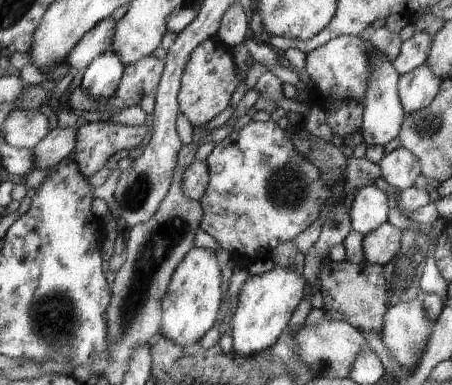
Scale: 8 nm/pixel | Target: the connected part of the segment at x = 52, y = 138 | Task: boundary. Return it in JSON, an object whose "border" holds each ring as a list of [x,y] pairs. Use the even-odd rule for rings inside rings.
{"border":[[[77,126],[70,129],[56,127],[49,134],[31,148],[36,163],[34,168],[47,170],[58,164],[62,159],[73,155],[76,146]]]}

